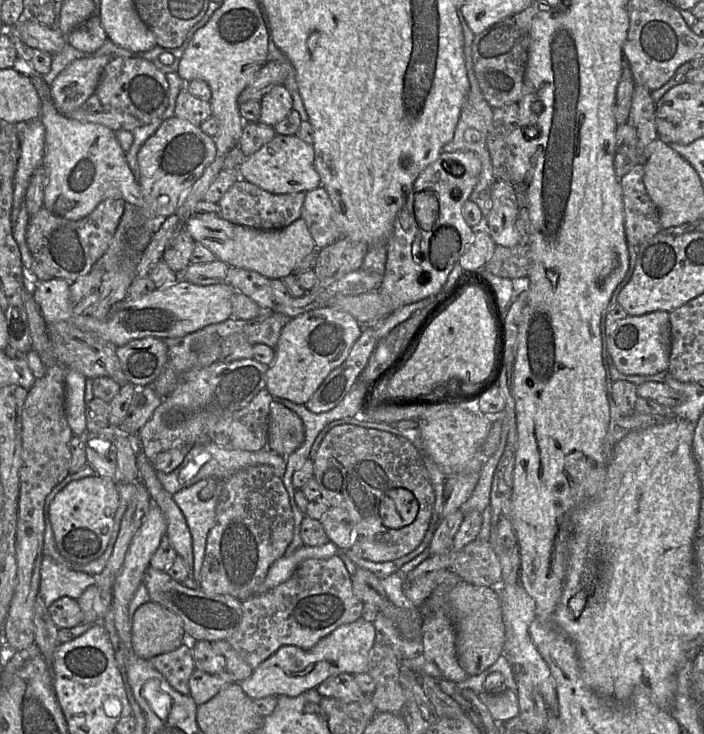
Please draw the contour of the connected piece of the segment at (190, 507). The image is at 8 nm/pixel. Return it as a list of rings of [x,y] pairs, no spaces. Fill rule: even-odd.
[[[200,480],[173,495],[173,500],[183,513],[192,537],[192,577],[200,588],[201,569],[206,552],[207,538],[216,522],[216,507],[224,481],[217,481],[216,490],[208,500],[201,500],[199,493],[208,483]]]

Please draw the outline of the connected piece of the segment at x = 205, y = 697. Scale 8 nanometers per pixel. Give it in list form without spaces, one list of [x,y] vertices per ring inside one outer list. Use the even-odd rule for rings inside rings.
[[[195,669],[189,678],[189,696],[193,698],[197,706],[200,706],[234,682],[234,678],[227,670],[219,674],[209,674]]]

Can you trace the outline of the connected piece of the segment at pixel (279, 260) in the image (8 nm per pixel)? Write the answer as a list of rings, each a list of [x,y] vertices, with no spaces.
[[[192,217],[187,221],[185,230],[196,243],[209,248],[219,261],[229,266],[255,271],[270,280],[280,280],[290,275],[308,254],[317,250],[302,217],[281,230],[257,230],[230,223],[223,218],[202,220]]]

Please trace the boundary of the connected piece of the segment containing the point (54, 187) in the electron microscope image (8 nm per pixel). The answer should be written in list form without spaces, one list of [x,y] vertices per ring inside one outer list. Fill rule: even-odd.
[[[35,70],[31,77],[41,99],[40,119],[45,126],[44,160],[48,183],[45,188],[44,207],[69,220],[80,220],[89,215],[103,200],[120,198],[138,208],[144,206],[141,187],[131,171],[125,152],[116,139],[115,132],[96,123],[80,122],[61,115],[55,108],[51,90],[44,76]]]

